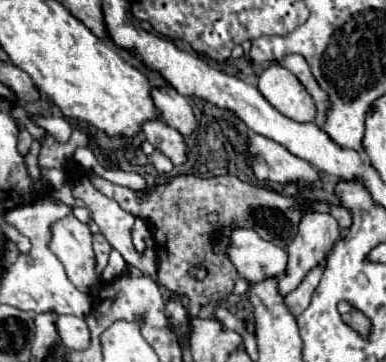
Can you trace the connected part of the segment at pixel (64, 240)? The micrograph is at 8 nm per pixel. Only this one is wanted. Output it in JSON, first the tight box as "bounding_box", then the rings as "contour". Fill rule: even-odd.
{"bounding_box":[49,215,99,293],"contour":[[[73,215],[51,225],[49,249],[63,263],[69,281],[83,293],[93,293],[99,285],[95,273],[95,253],[91,247],[91,231]]]}

